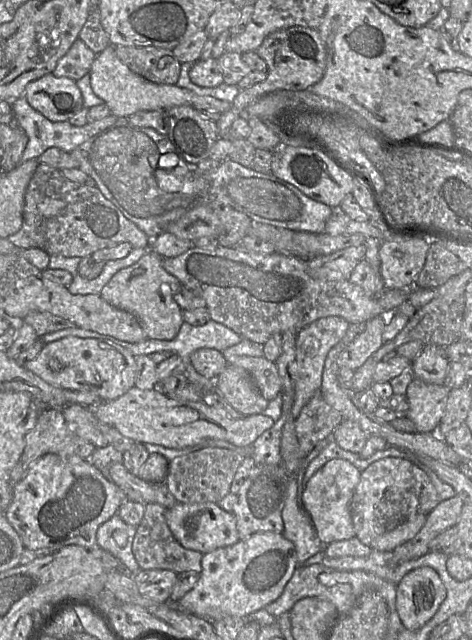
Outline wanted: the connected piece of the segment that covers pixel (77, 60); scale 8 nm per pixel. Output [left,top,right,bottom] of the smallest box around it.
[52,38,96,81]

